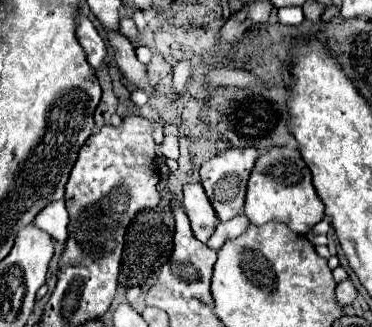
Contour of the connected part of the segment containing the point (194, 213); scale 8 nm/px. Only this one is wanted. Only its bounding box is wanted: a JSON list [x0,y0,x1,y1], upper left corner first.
[183,184,219,242]

